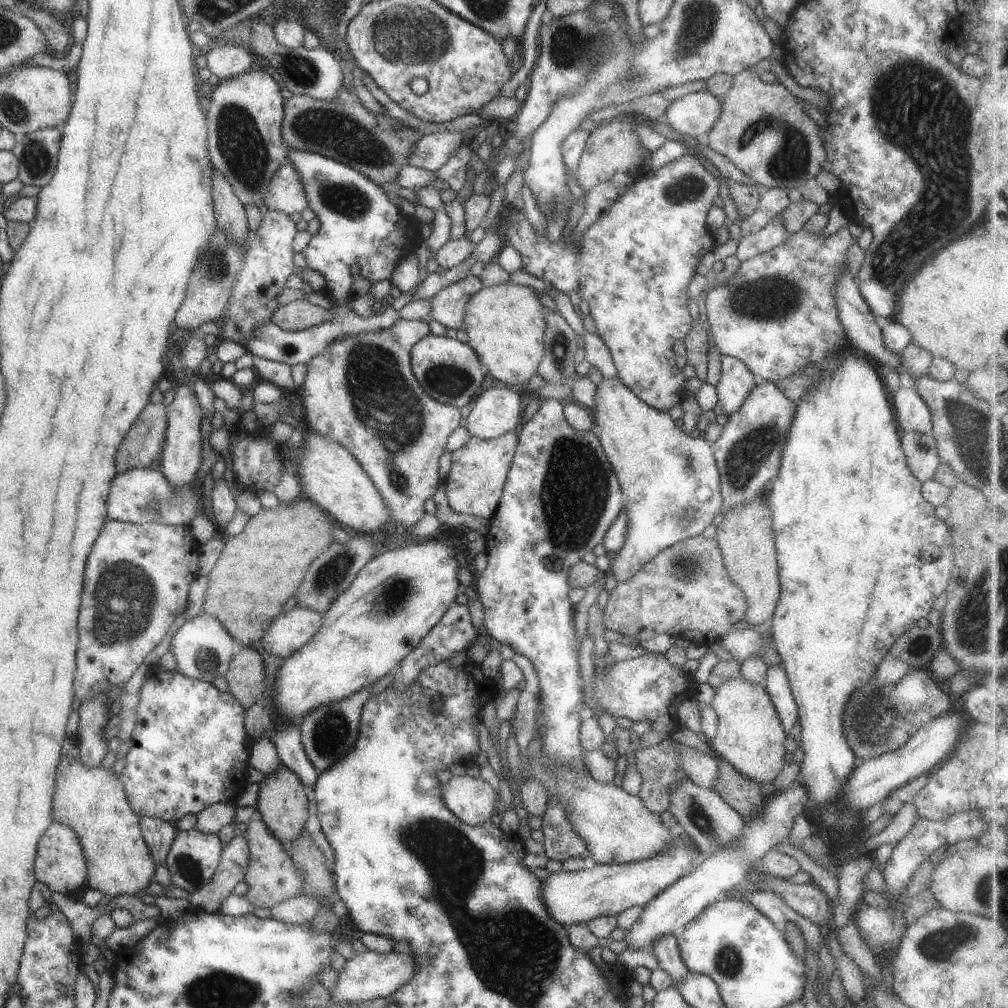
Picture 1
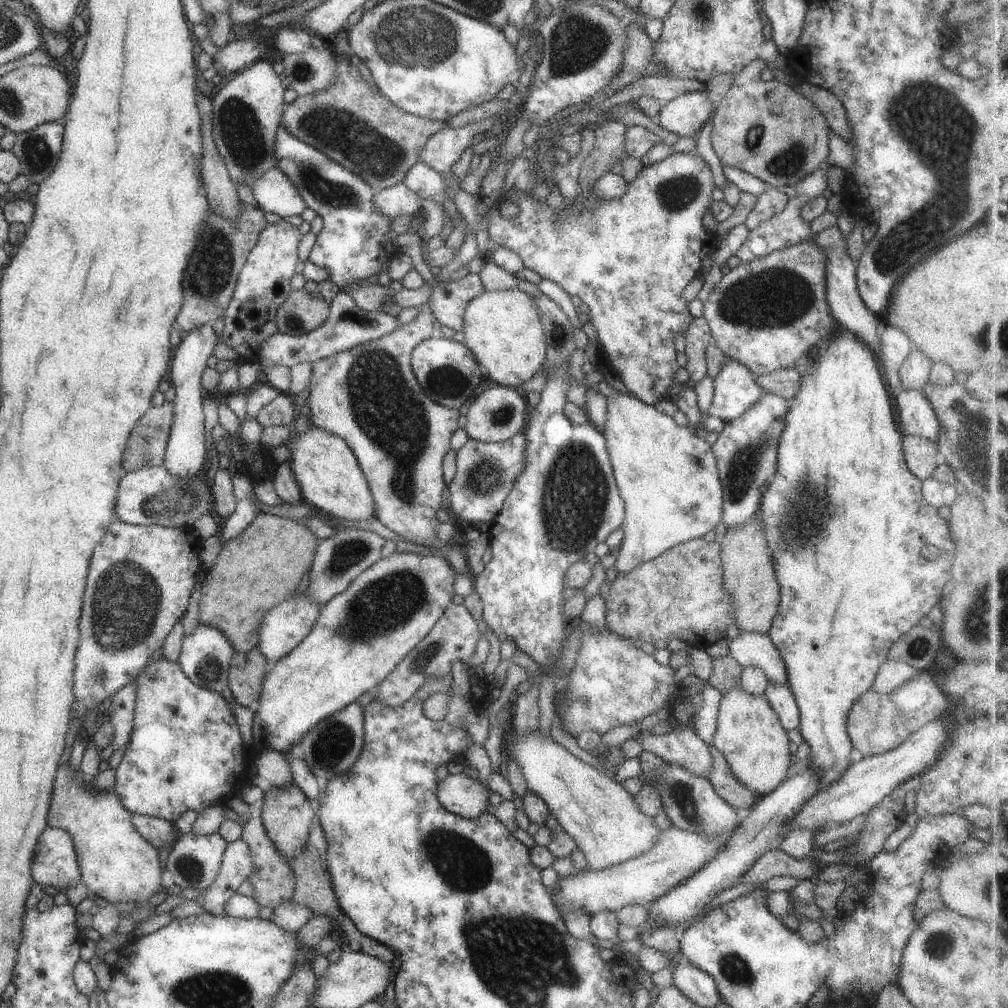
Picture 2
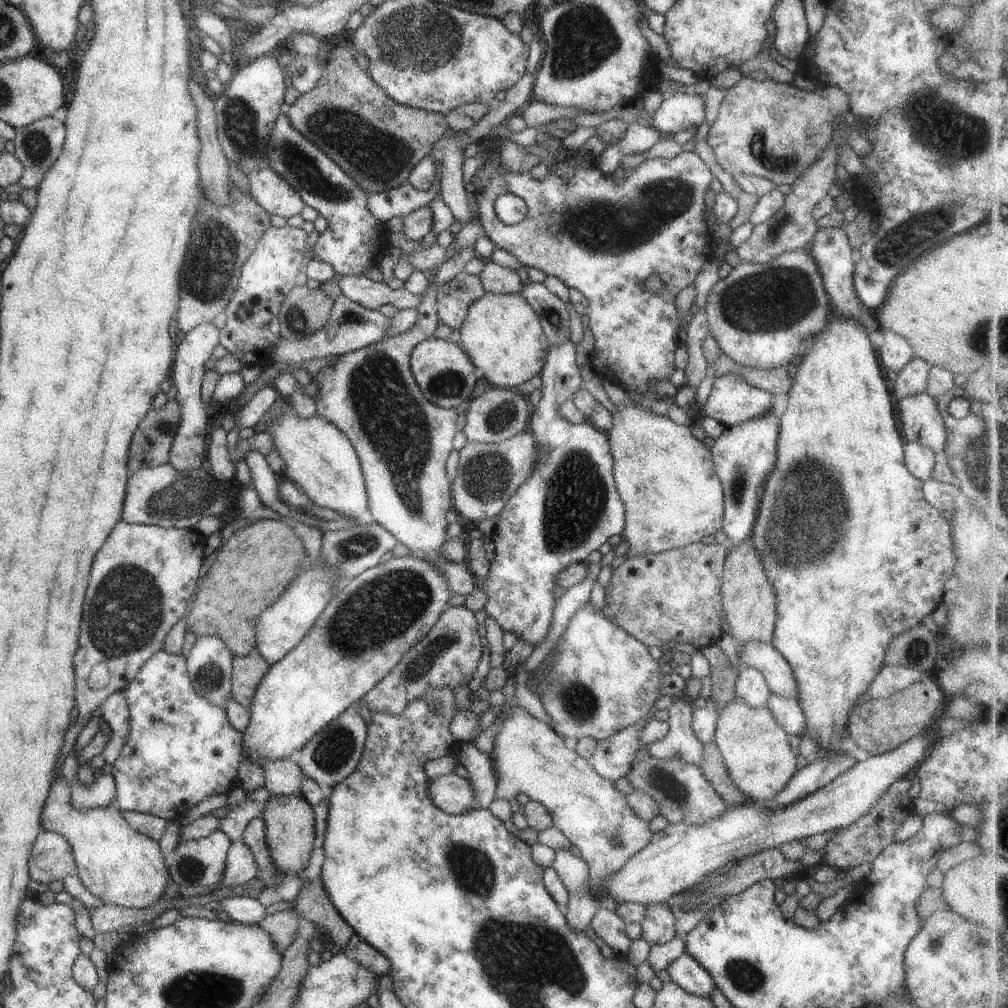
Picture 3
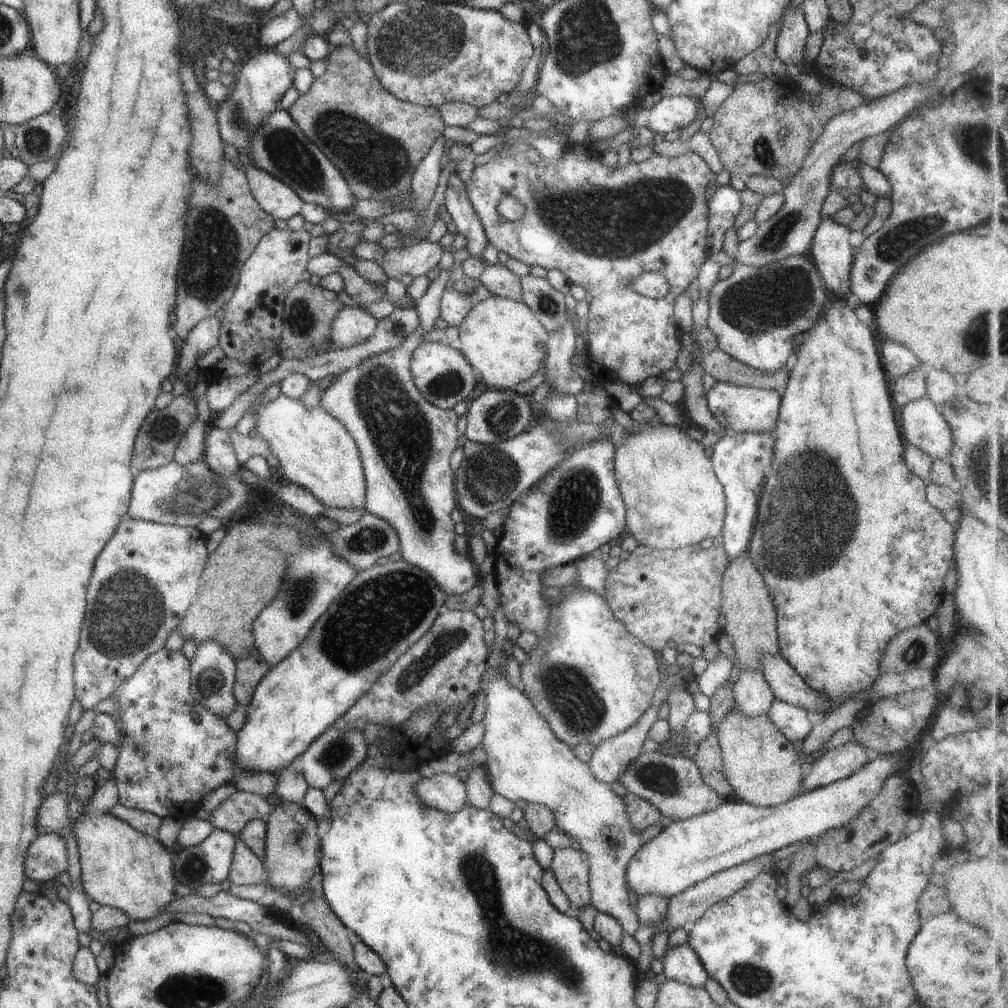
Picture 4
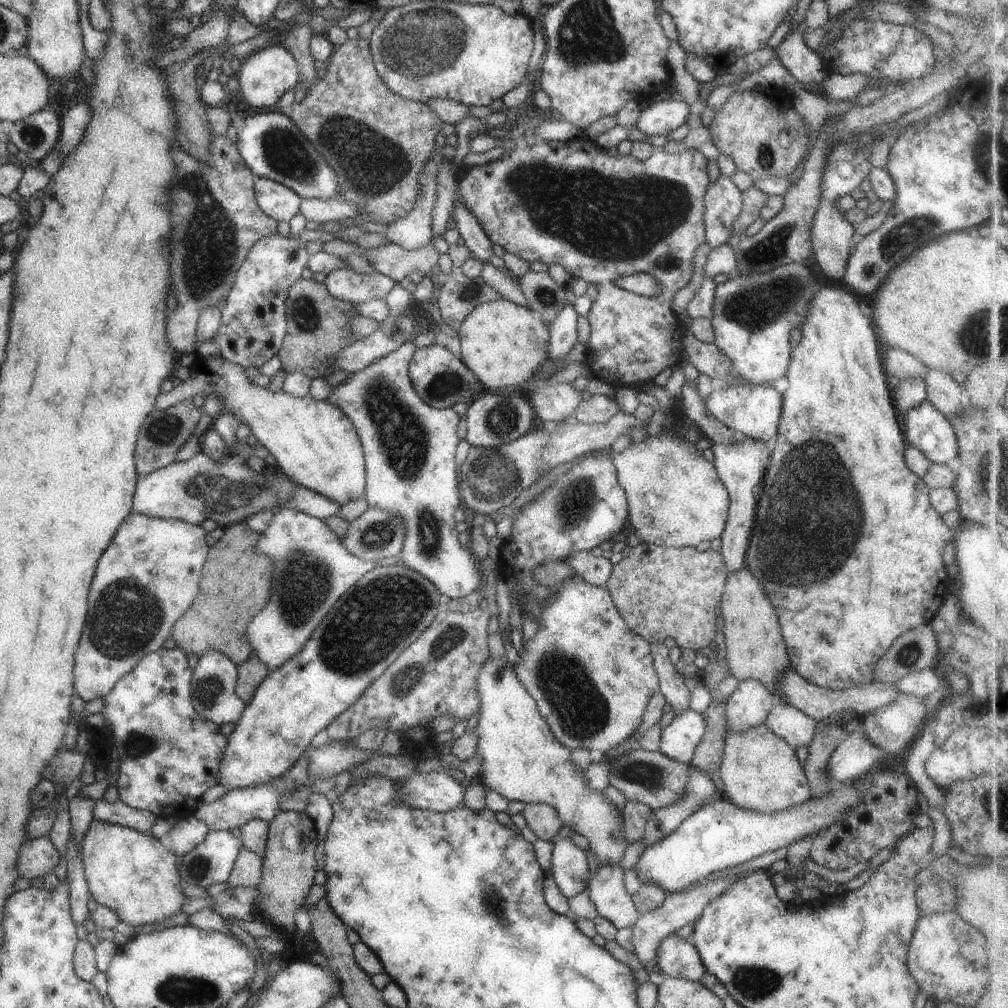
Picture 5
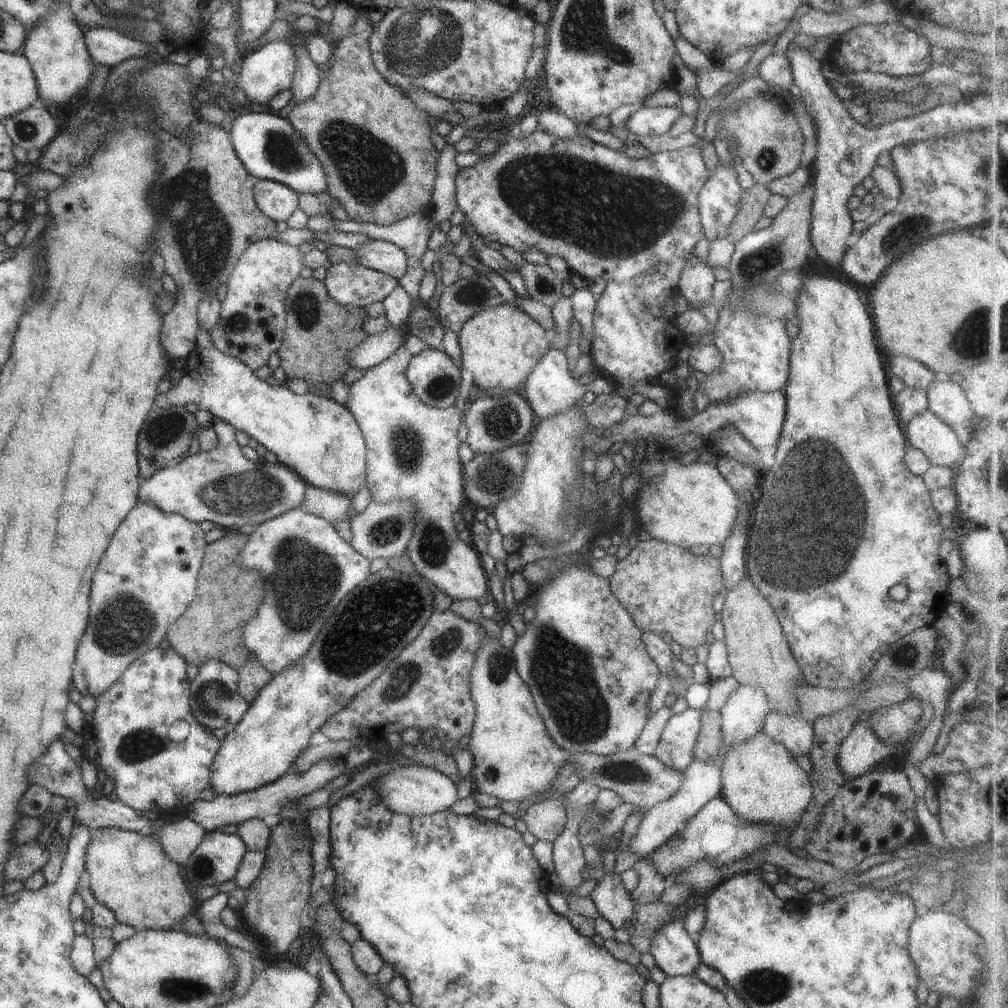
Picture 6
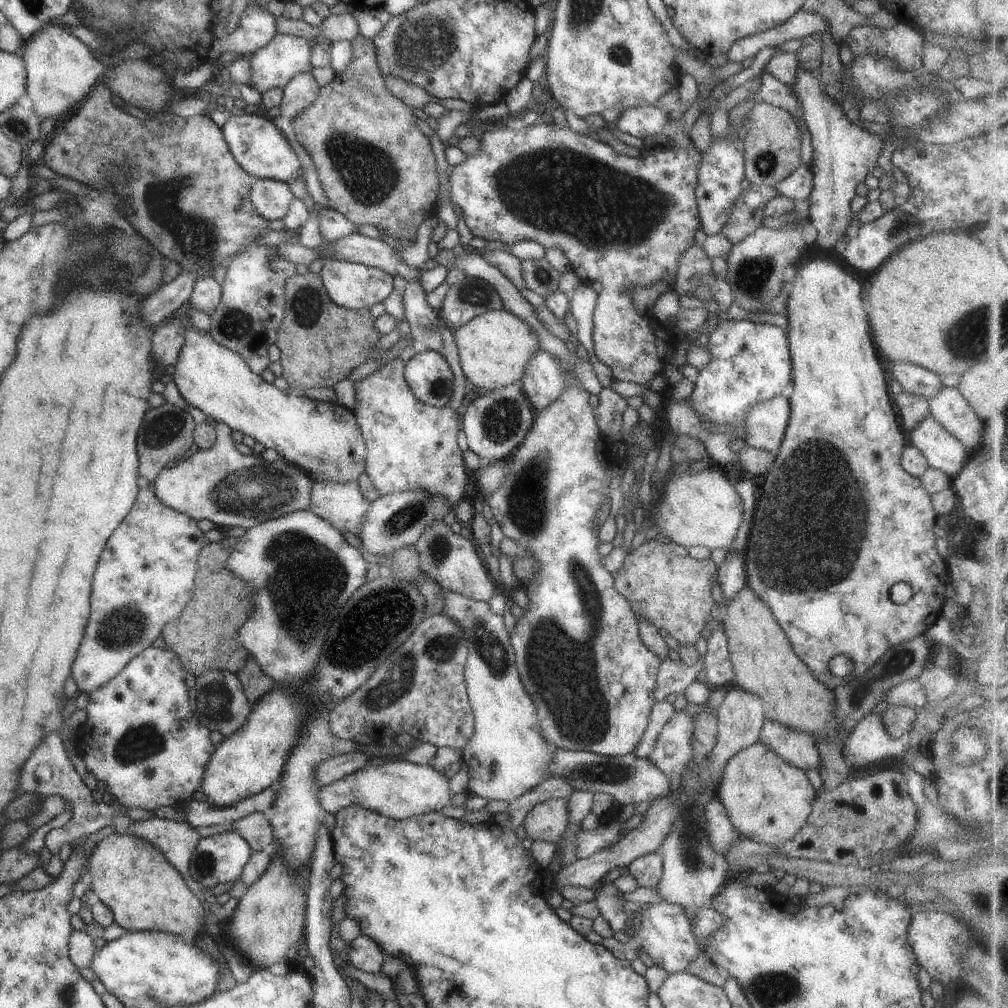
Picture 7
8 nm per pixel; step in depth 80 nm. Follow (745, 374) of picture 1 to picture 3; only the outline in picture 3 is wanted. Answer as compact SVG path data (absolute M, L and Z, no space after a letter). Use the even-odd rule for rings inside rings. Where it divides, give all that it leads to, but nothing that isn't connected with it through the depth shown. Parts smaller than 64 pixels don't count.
M723 373L714 377L702 409L704 416L727 428L771 410L772 398L770 392L748 385L735 373Z

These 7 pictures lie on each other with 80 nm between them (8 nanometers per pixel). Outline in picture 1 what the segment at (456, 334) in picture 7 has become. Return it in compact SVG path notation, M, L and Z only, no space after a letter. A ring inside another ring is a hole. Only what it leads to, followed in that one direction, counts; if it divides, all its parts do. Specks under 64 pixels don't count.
M509 281L481 287L464 306L460 329L467 334L467 344L475 351L479 362L495 380L505 386L525 384L536 372L543 356L544 306L536 290Z

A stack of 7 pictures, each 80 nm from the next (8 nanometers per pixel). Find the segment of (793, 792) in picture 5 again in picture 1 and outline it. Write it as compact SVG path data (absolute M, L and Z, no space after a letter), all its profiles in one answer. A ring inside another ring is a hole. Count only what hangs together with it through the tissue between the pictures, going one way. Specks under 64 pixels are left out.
M740 675L730 678L714 689L710 707L717 719L716 731L707 742L713 755L726 760L727 764L749 777L749 780L757 784L771 784L785 763L783 741L787 734L762 683L751 684Z

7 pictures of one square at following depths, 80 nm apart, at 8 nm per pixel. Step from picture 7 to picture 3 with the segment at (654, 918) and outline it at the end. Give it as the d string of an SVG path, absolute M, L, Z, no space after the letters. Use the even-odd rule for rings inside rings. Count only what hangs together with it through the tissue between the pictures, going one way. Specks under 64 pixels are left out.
M685 952L670 962L665 970L672 983L695 996L709 998L716 987L707 972Z

